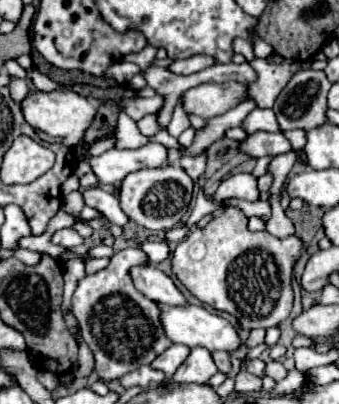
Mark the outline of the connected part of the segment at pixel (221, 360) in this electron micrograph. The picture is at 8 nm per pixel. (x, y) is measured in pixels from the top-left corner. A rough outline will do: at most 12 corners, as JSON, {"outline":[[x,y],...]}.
{"outline":[[214,352],[214,362],[220,372],[232,372],[232,356]]}

